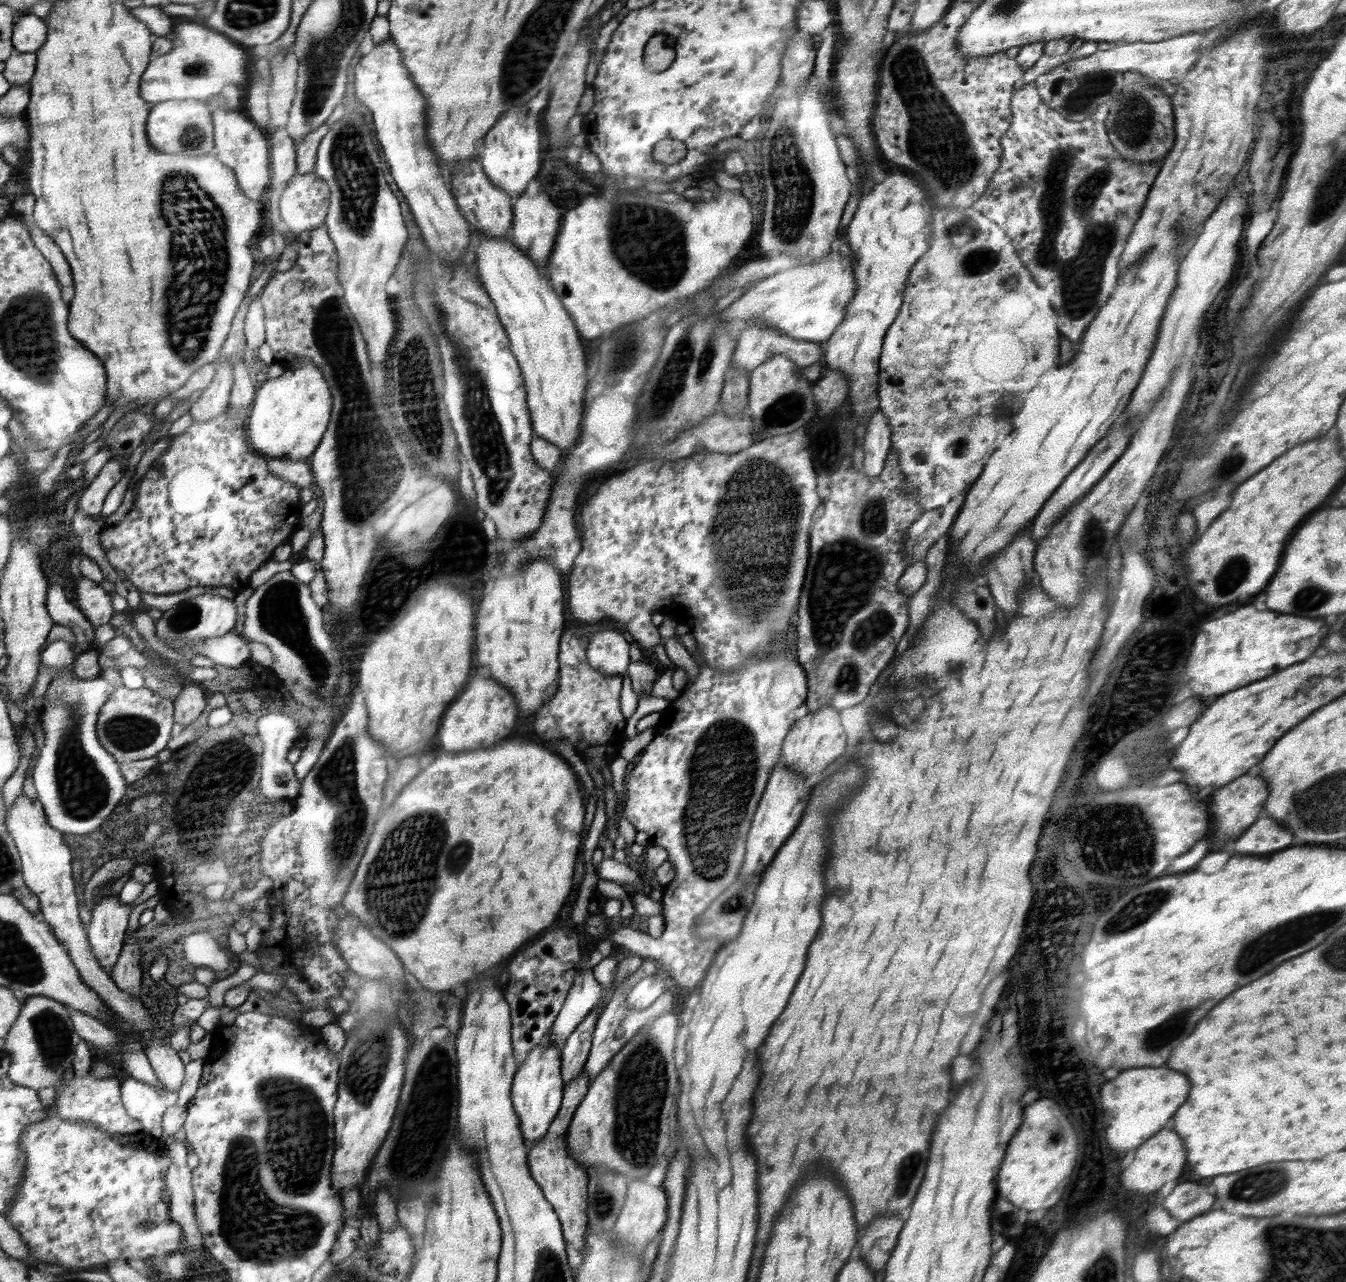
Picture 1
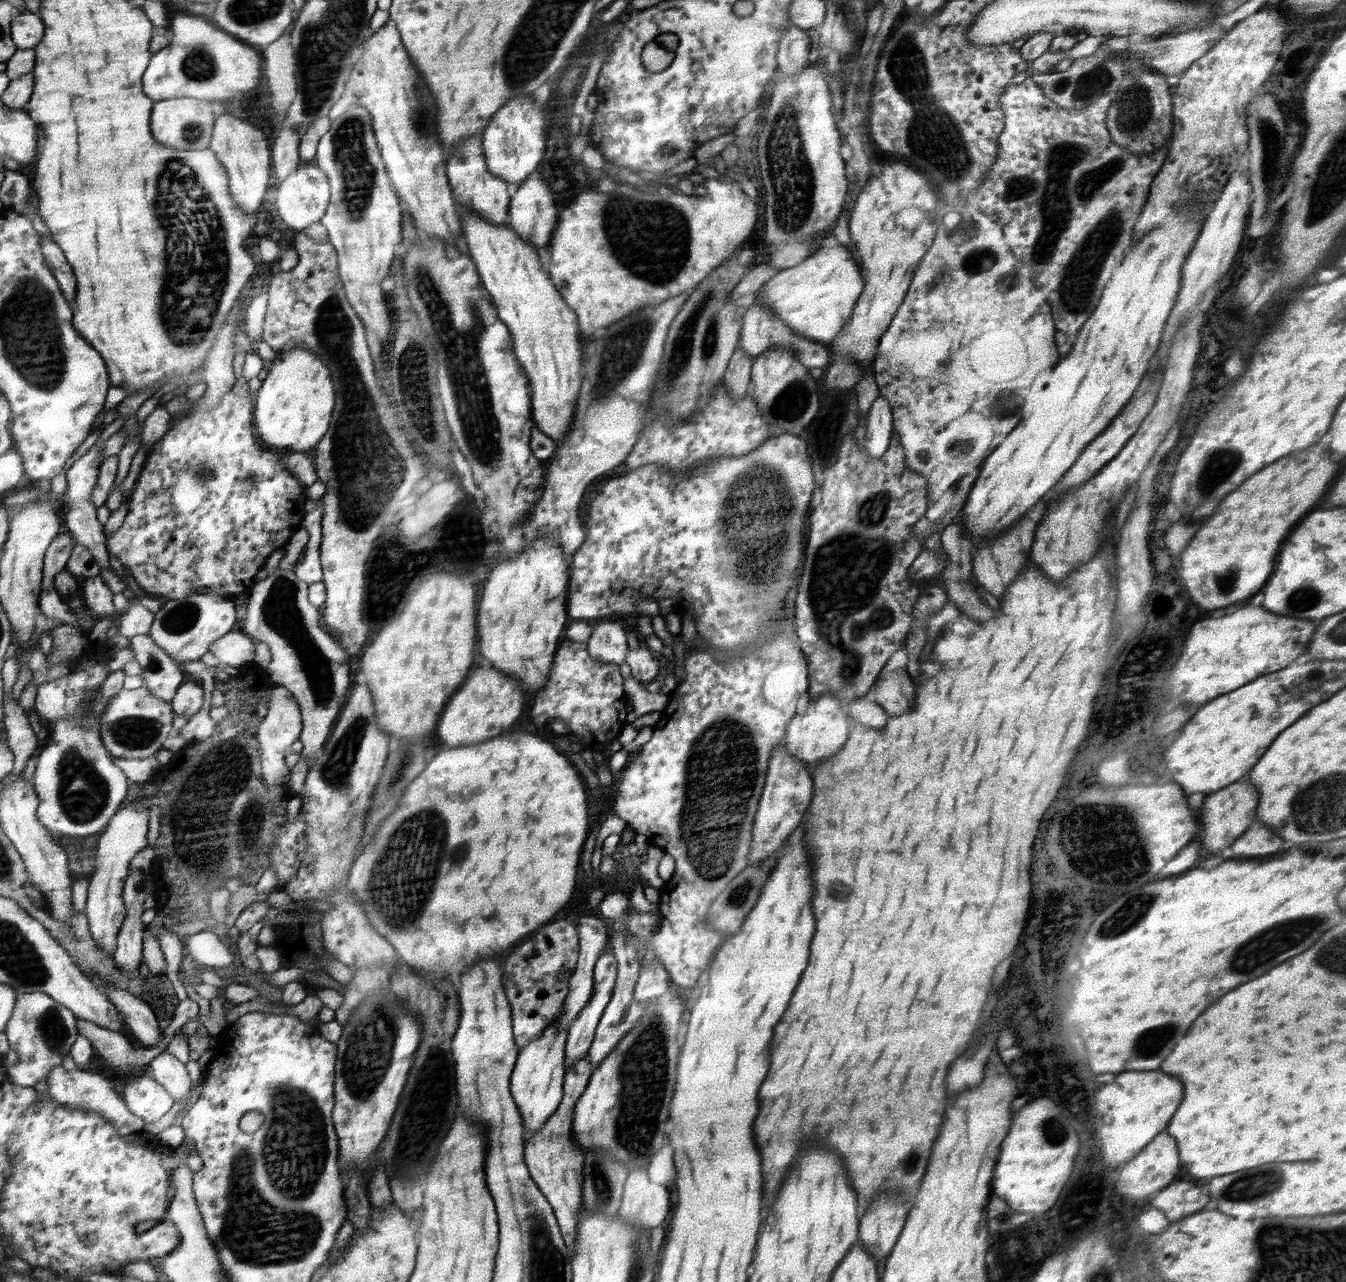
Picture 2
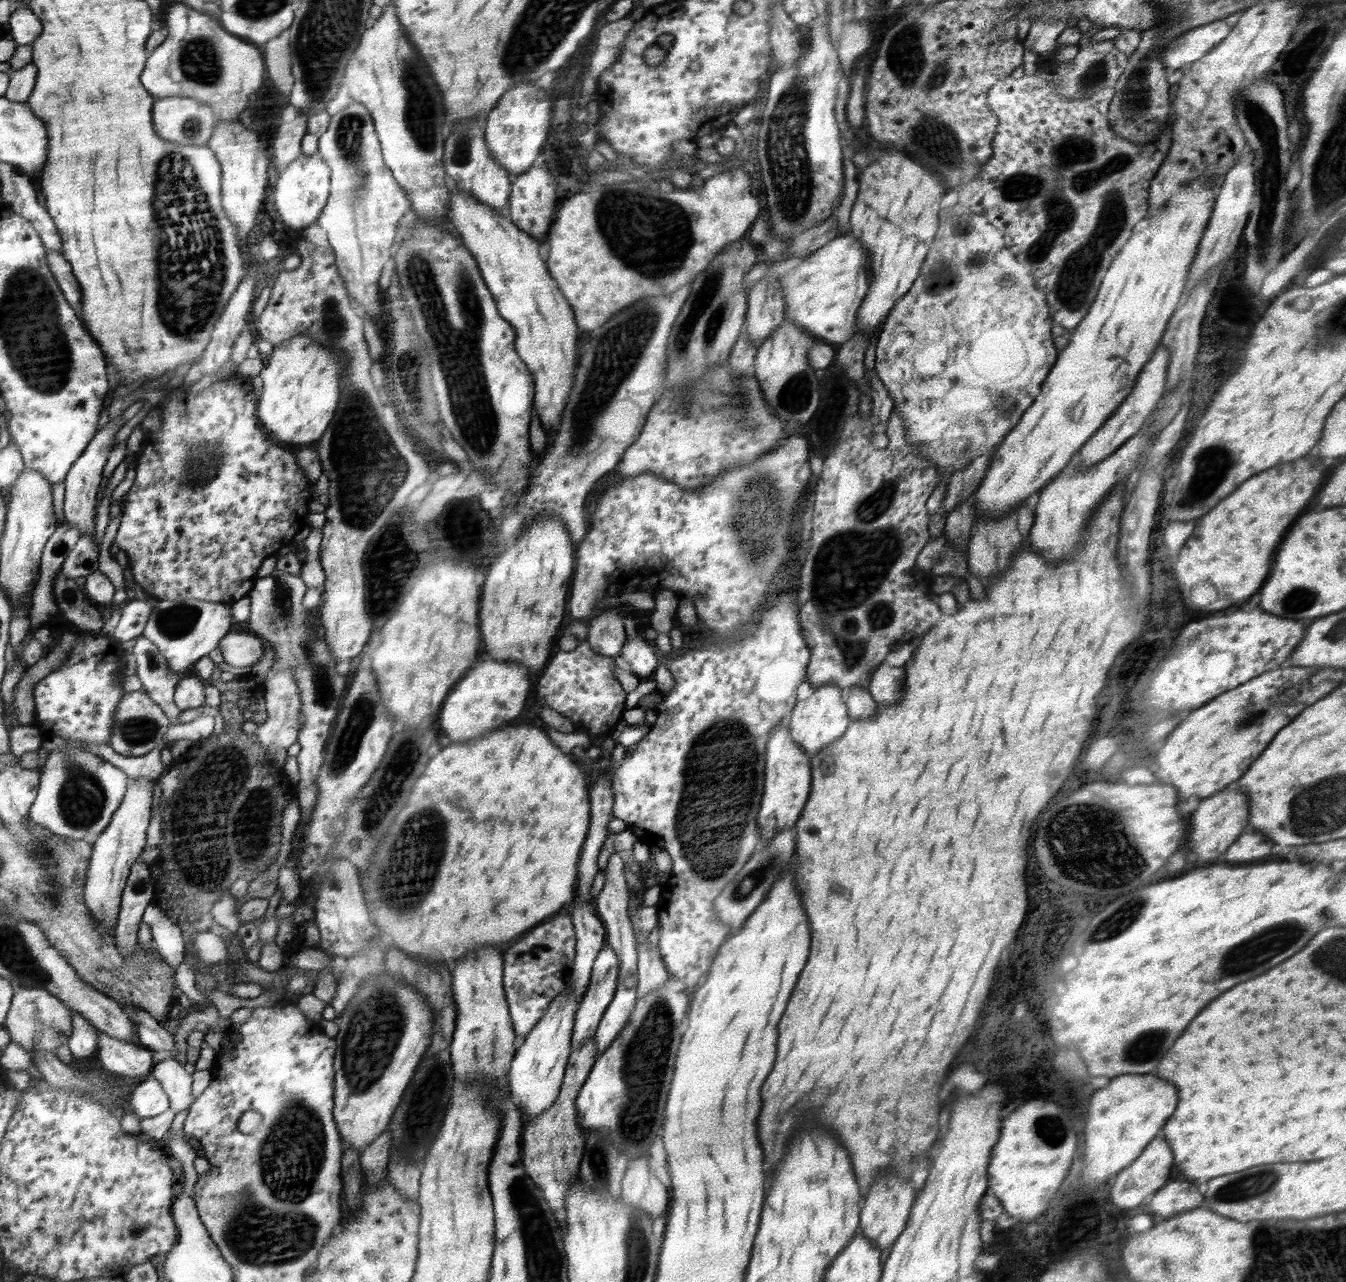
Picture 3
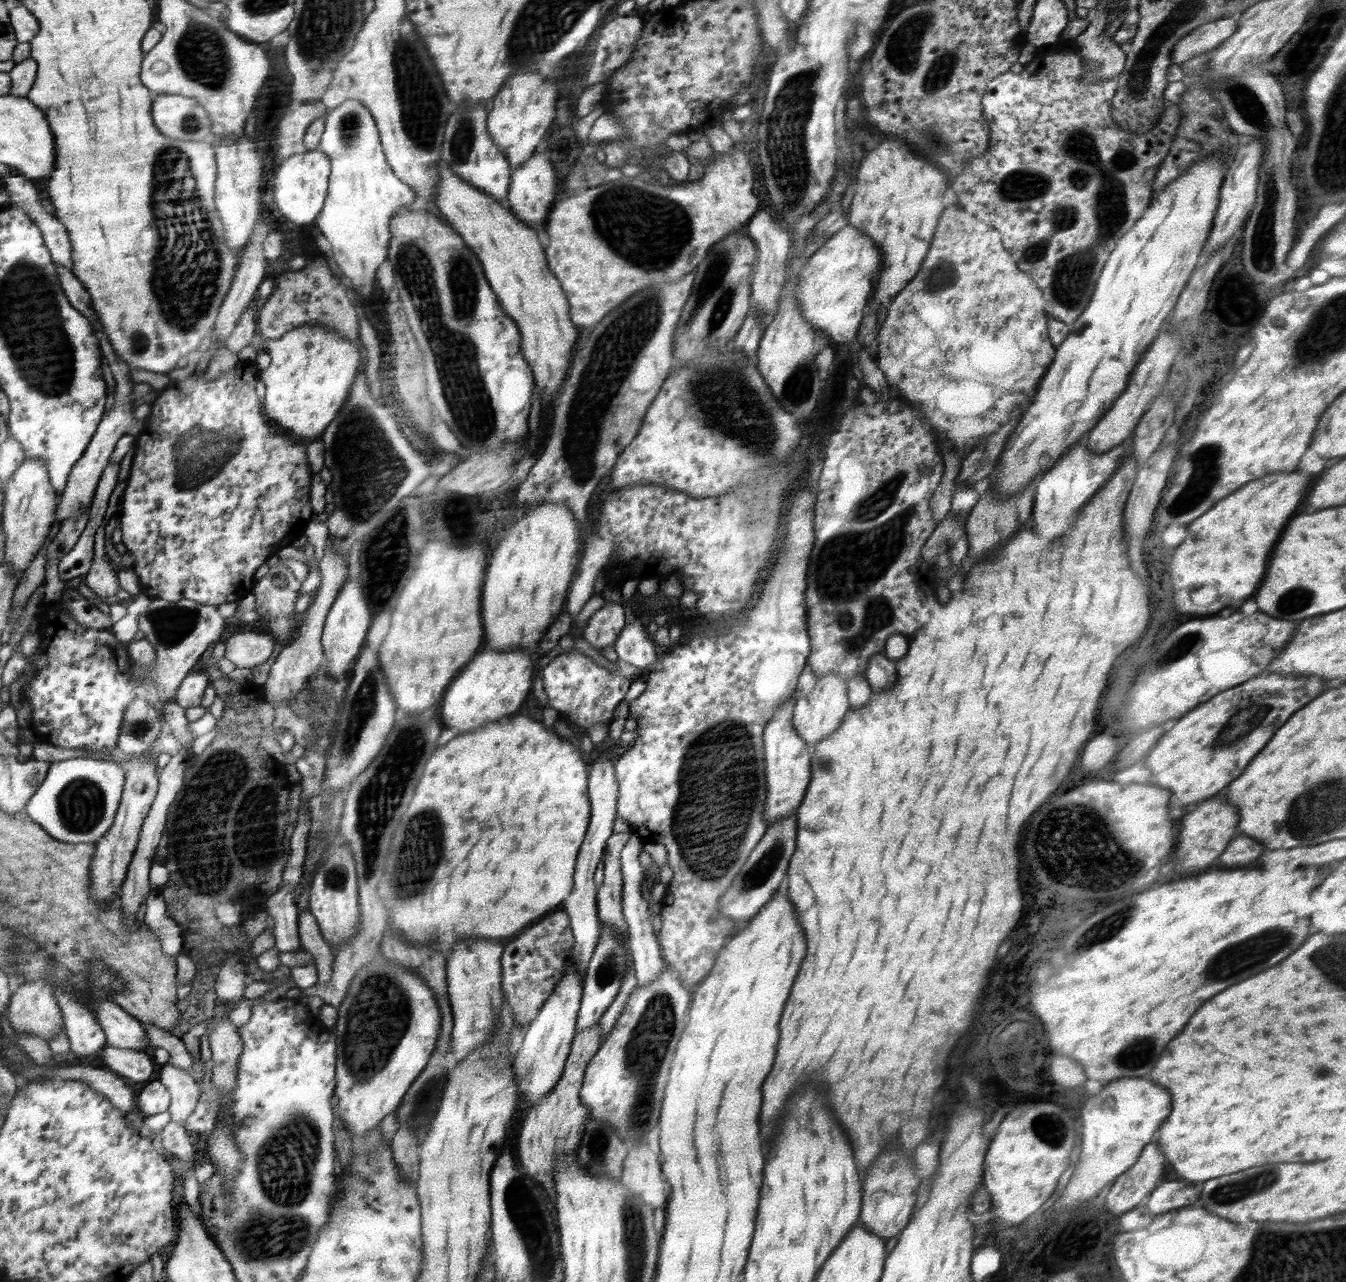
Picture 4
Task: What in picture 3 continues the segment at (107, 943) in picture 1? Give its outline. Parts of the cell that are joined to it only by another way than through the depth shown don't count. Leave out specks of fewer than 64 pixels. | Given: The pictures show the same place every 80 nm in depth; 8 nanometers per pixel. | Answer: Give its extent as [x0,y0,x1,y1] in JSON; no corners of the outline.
[85,778,152,936]

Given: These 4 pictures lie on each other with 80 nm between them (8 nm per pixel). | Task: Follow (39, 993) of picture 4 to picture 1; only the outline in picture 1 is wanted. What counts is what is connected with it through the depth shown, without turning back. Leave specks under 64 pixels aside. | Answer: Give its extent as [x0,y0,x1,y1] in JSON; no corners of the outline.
[3,995,81,1090]

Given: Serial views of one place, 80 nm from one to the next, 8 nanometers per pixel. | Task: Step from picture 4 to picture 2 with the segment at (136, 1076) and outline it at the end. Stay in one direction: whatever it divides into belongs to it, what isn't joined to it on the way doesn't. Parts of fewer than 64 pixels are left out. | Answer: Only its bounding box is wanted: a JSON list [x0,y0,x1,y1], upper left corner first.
[77,1017,170,1071]

